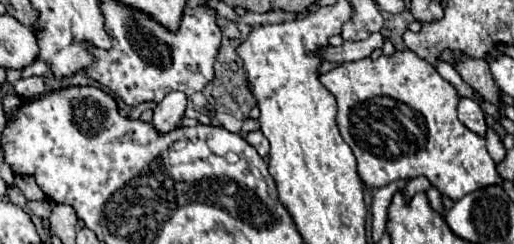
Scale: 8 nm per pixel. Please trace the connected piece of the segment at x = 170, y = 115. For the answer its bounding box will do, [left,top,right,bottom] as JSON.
[153,92,187,134]

